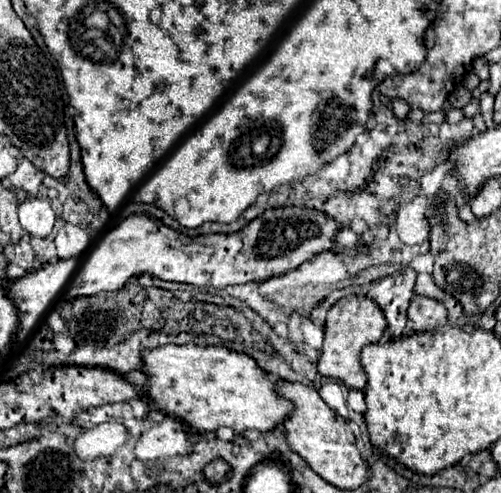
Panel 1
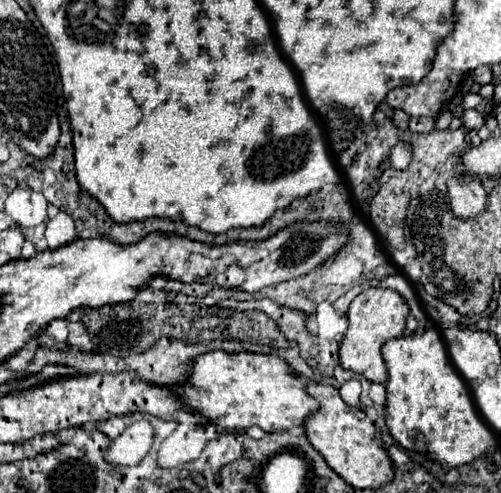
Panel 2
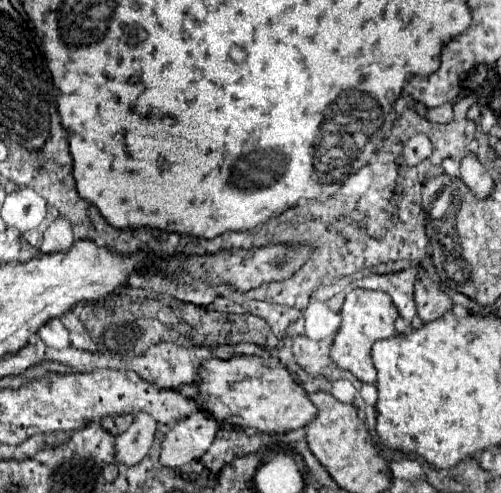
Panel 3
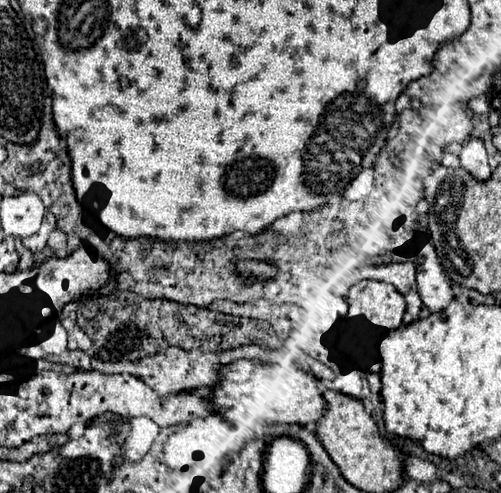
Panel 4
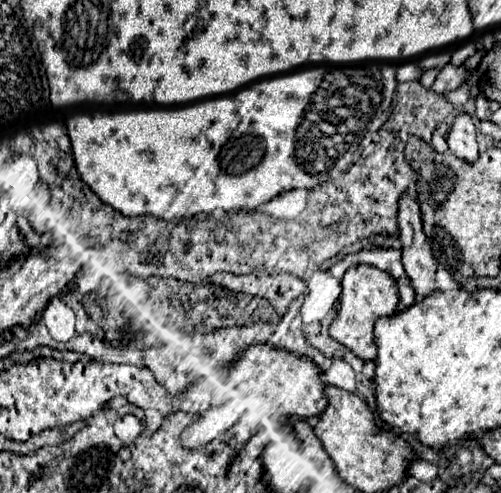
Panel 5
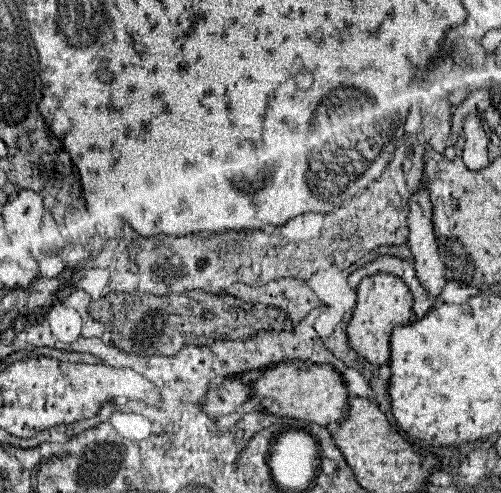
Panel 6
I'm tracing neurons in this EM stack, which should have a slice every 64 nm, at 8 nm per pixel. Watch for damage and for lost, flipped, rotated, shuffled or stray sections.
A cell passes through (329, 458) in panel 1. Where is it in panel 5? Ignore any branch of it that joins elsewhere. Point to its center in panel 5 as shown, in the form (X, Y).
(374, 460)

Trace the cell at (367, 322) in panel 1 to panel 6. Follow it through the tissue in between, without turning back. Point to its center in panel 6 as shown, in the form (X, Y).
(384, 302)

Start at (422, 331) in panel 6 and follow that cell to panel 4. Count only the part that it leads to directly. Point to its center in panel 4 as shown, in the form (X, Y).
(459, 378)

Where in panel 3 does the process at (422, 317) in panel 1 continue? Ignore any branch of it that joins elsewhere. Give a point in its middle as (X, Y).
(431, 303)

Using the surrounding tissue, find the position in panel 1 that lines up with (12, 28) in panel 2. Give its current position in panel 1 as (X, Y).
(15, 40)

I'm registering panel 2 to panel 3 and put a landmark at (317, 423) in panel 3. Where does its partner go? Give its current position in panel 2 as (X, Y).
(327, 418)

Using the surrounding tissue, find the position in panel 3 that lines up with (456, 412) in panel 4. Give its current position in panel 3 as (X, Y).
(453, 416)

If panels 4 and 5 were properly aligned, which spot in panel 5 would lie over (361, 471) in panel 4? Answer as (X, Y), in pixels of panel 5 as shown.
(353, 467)

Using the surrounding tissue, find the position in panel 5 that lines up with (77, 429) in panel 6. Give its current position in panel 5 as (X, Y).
(74, 430)

